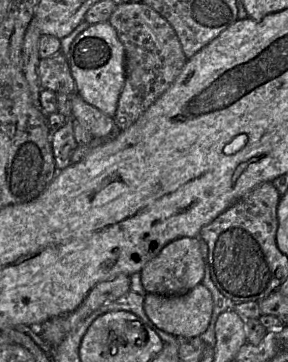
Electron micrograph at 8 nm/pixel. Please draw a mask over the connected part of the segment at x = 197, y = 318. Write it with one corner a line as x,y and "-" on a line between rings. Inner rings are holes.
203,283
184,295
163,296
147,293
144,297
144,311
150,320
163,331
183,339
198,337
206,331
213,313
213,306
212,295

